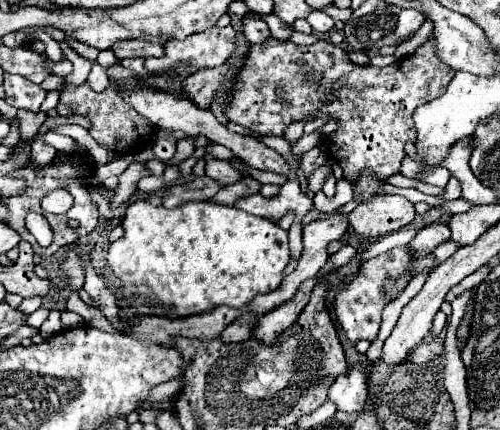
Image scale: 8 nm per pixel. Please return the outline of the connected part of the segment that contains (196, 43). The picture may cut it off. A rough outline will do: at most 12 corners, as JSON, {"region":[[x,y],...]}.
{"region":[[232,26],[170,38],[146,70],[190,62],[194,72],[224,64],[236,48]]}

